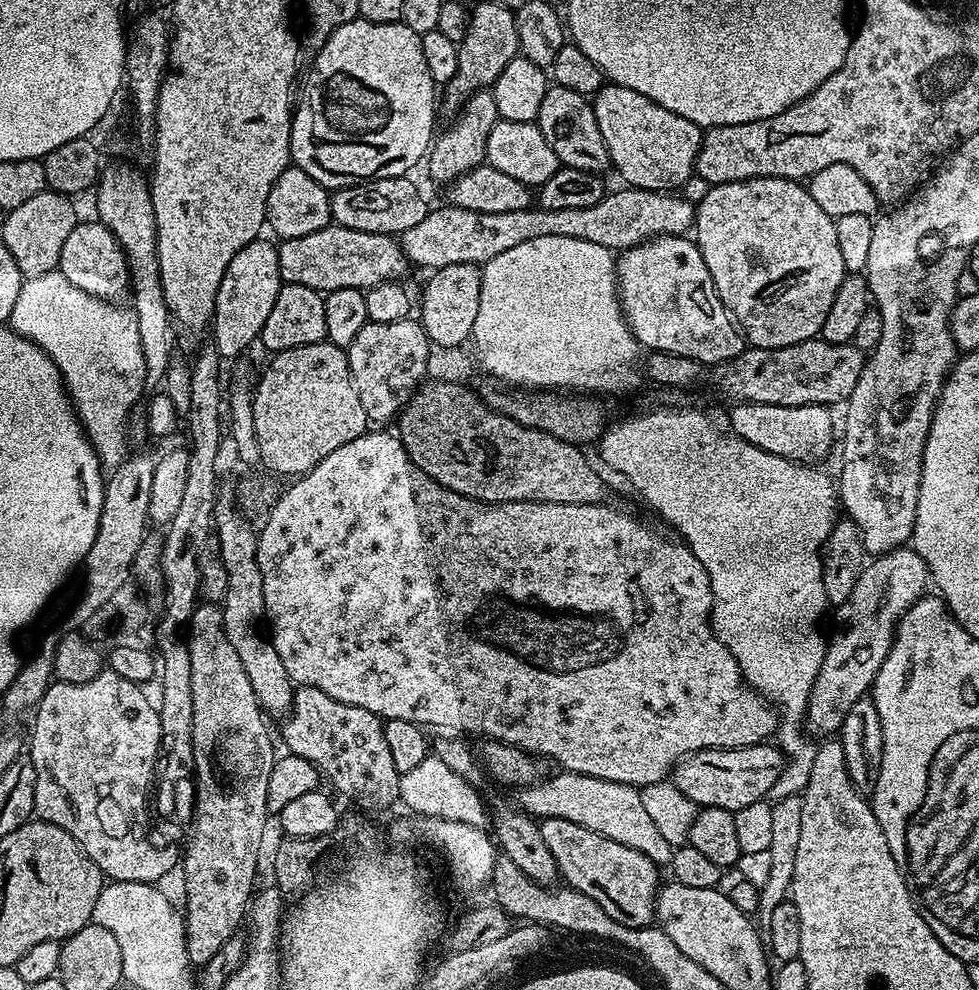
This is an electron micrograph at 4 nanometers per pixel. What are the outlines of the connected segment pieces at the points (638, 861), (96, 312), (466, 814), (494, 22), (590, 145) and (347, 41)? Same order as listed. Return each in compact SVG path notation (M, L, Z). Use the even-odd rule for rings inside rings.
M565 818L541 819L539 826L546 847L550 849L550 854L554 854L557 873L567 887L576 888L592 898L602 906L610 918L624 926L646 927L653 923L656 914L656 893L660 891L662 877L660 877L661 869L645 853L624 846L620 842L611 841L610 838L575 825Z
M55 270L50 273L40 274L38 277L25 279L24 284L18 290L18 299L14 301L14 310L10 310L10 318L6 322L12 331L17 332L22 338L26 338L31 344L37 344L52 359L54 366L60 371L60 377L64 380L64 388L68 391L68 398L72 402L72 407L76 409L76 416L84 428L85 436L92 443L92 449L96 451L96 457L100 459L101 465L108 470L117 468L126 458L126 451L124 452L124 423L126 425L129 423L130 415L128 416L128 410L131 408L132 403L139 396L143 397L145 395L144 375L146 374L146 362L143 361L142 343L139 341L138 322L131 307L119 308L120 306L119 303L111 300L103 300L94 294L86 294L86 290L78 290L78 286L74 286L70 282L70 278L66 278L59 270Z
M430 754L422 760L421 765L401 773L399 780L399 801L411 813L428 817L440 817L456 822L464 822L470 826L485 829L490 822L490 810L479 794L480 790L461 775L455 774L446 763Z
M480 4L471 9L468 17L466 38L459 44L458 74L450 78L448 84L442 88L442 112L448 118L455 117L456 113L464 107L464 103L475 92L491 89L492 83L506 70L506 62L510 62L518 55L518 28L516 26L516 13L503 4Z
M553 83L542 98L542 106L538 109L534 122L542 130L542 138L550 142L550 150L554 150L563 167L597 174L609 171L608 151L602 142L602 134L598 131L598 120L594 118L589 97L574 94L574 90L566 90L566 86Z
M359 18L327 33L328 41L308 72L300 105L295 105L292 114L291 163L295 167L306 170L324 188L335 190L363 180L408 176L411 168L427 157L437 131L438 85L430 78L420 37L421 33L402 22L387 24Z

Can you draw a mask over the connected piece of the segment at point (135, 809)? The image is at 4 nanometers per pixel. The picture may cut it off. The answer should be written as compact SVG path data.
M102 670L96 677L84 684L61 682L49 684L46 694L34 709L34 715L36 715L36 721L32 724L32 753L30 753L30 759L36 775L36 781L34 782L35 815L54 826L65 828L79 842L84 853L96 863L109 881L125 880L126 882L142 882L143 884L160 882L160 879L175 864L177 867L178 852L175 852L172 848L159 848L158 845L144 840L144 823L148 820L147 814L144 813L144 803L148 804L150 800L150 785L154 779L156 755L160 750L160 714L157 705L146 698L139 683L127 681L126 678L119 677L118 674L112 671Z

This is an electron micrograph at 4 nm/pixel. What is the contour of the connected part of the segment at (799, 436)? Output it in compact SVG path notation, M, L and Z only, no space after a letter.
M736 402L732 408L731 435L750 442L770 454L778 454L809 466L815 465L832 448L832 412L826 404L766 406L762 402Z

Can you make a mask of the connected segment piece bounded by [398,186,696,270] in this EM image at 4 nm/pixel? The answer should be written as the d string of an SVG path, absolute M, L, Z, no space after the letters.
M621 187L621 192L609 191L594 206L577 206L574 210L546 210L533 206L526 210L510 210L507 214L478 214L478 210L465 208L433 207L418 226L410 226L410 230L399 233L400 248L411 265L427 270L435 270L442 266L454 266L458 262L483 266L490 258L498 258L498 254L506 254L506 250L519 246L521 242L530 242L530 238L582 238L582 242L598 242L598 246L606 246L613 250L633 248L642 242L652 240L656 236L683 236L693 231L696 222L696 204L683 200L680 194L651 192L641 188Z

